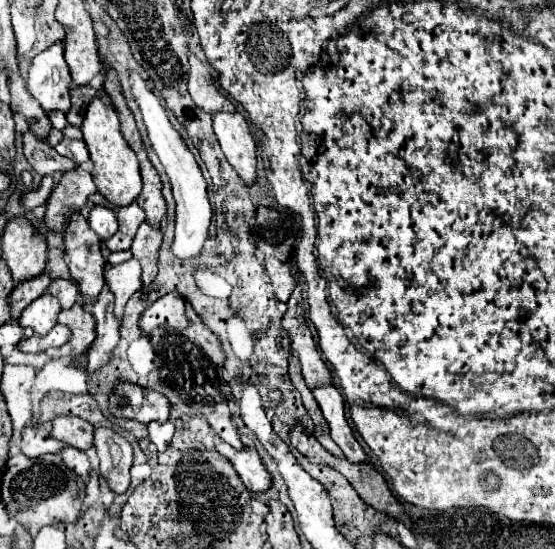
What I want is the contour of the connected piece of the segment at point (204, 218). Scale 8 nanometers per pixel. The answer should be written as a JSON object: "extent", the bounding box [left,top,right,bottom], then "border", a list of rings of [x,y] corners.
{"extent":[130,71,212,261],"border":[[[130,71],[130,91],[132,91],[134,101],[140,107],[152,149],[156,151],[160,163],[164,165],[164,171],[166,171],[170,185],[172,185],[172,195],[176,201],[176,235],[174,235],[174,243],[172,243],[172,253],[180,261],[188,261],[188,259],[204,253],[204,243],[208,239],[208,227],[210,227],[212,211],[210,211],[210,203],[206,197],[206,181],[202,177],[202,171],[200,171],[192,151],[188,149],[186,141],[172,127],[160,99],[146,87],[146,81],[140,77],[138,71]]]}

